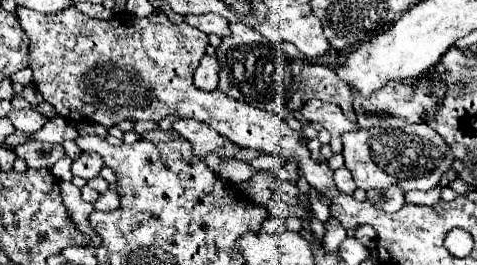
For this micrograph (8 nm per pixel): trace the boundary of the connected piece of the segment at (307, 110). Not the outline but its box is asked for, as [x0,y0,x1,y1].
[301,100,359,154]

